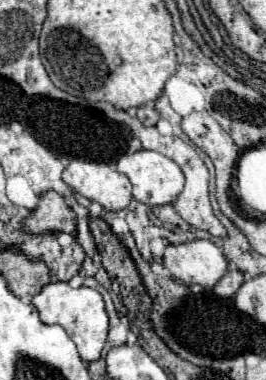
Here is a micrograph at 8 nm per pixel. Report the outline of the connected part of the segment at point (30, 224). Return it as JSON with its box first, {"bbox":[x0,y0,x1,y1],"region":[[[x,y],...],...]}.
{"bbox":[23,192,75,234],"region":[[[47,192],[41,196],[39,206],[31,212],[31,216],[23,224],[25,230],[39,234],[39,232],[75,232],[75,214],[65,204],[63,196],[57,192]]]}

